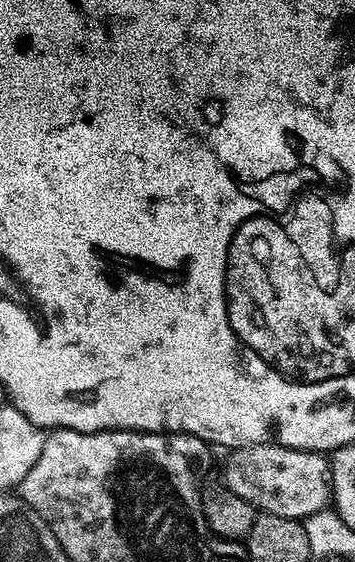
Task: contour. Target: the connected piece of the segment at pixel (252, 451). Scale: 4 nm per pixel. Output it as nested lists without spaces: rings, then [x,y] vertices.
[[[271,442],[236,448],[227,456],[224,483],[259,513],[303,521],[331,503],[330,461],[321,452],[305,452]]]

